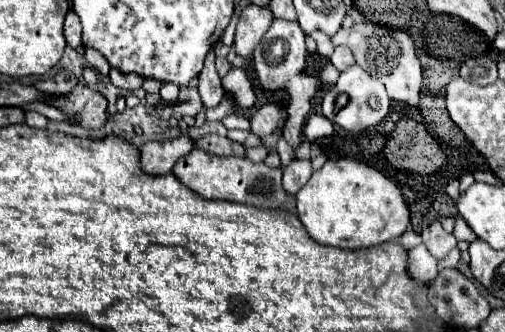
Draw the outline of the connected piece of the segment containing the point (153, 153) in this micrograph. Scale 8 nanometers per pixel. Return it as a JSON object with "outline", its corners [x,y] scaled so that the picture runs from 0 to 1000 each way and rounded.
{"outline":[[[354,410],[327,428],[287,428],[279,452],[279,512],[291,524],[335,524],[343,494],[382,452],[374,410]]]}

